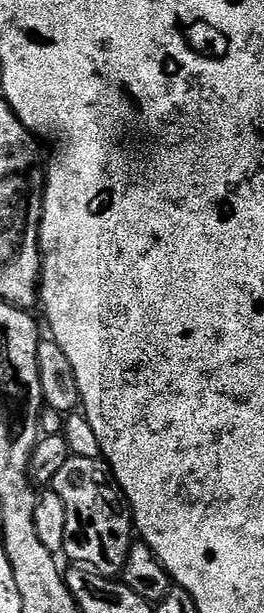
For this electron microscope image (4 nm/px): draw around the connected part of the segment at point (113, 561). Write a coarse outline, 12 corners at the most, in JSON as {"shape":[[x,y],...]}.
{"shape":[[70,456],[62,555],[118,577],[133,517],[102,458]]}

